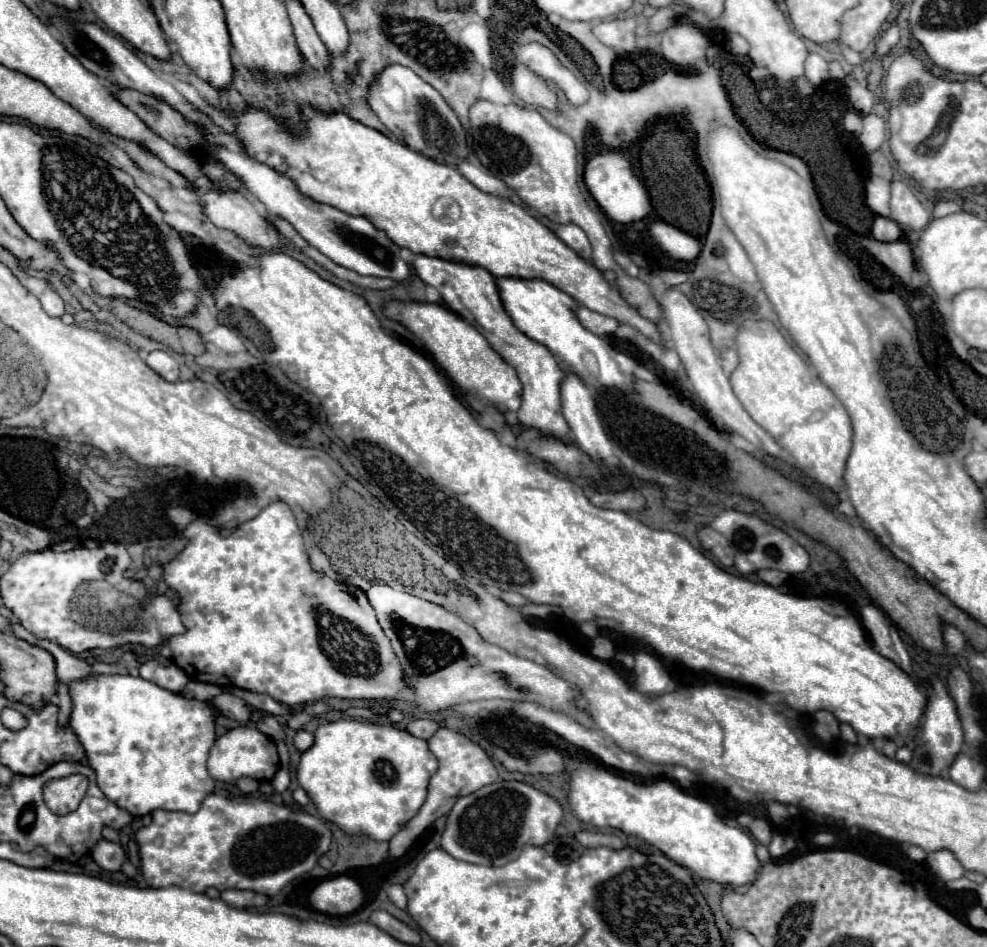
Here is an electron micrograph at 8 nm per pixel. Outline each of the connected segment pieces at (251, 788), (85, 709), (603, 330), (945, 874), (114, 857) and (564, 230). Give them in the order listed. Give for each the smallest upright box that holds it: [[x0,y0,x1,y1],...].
[[236,777,260,794],[70,675,216,817],[576,307,618,335],[926,851,964,881],[92,839,126,871],[556,223,592,259]]

